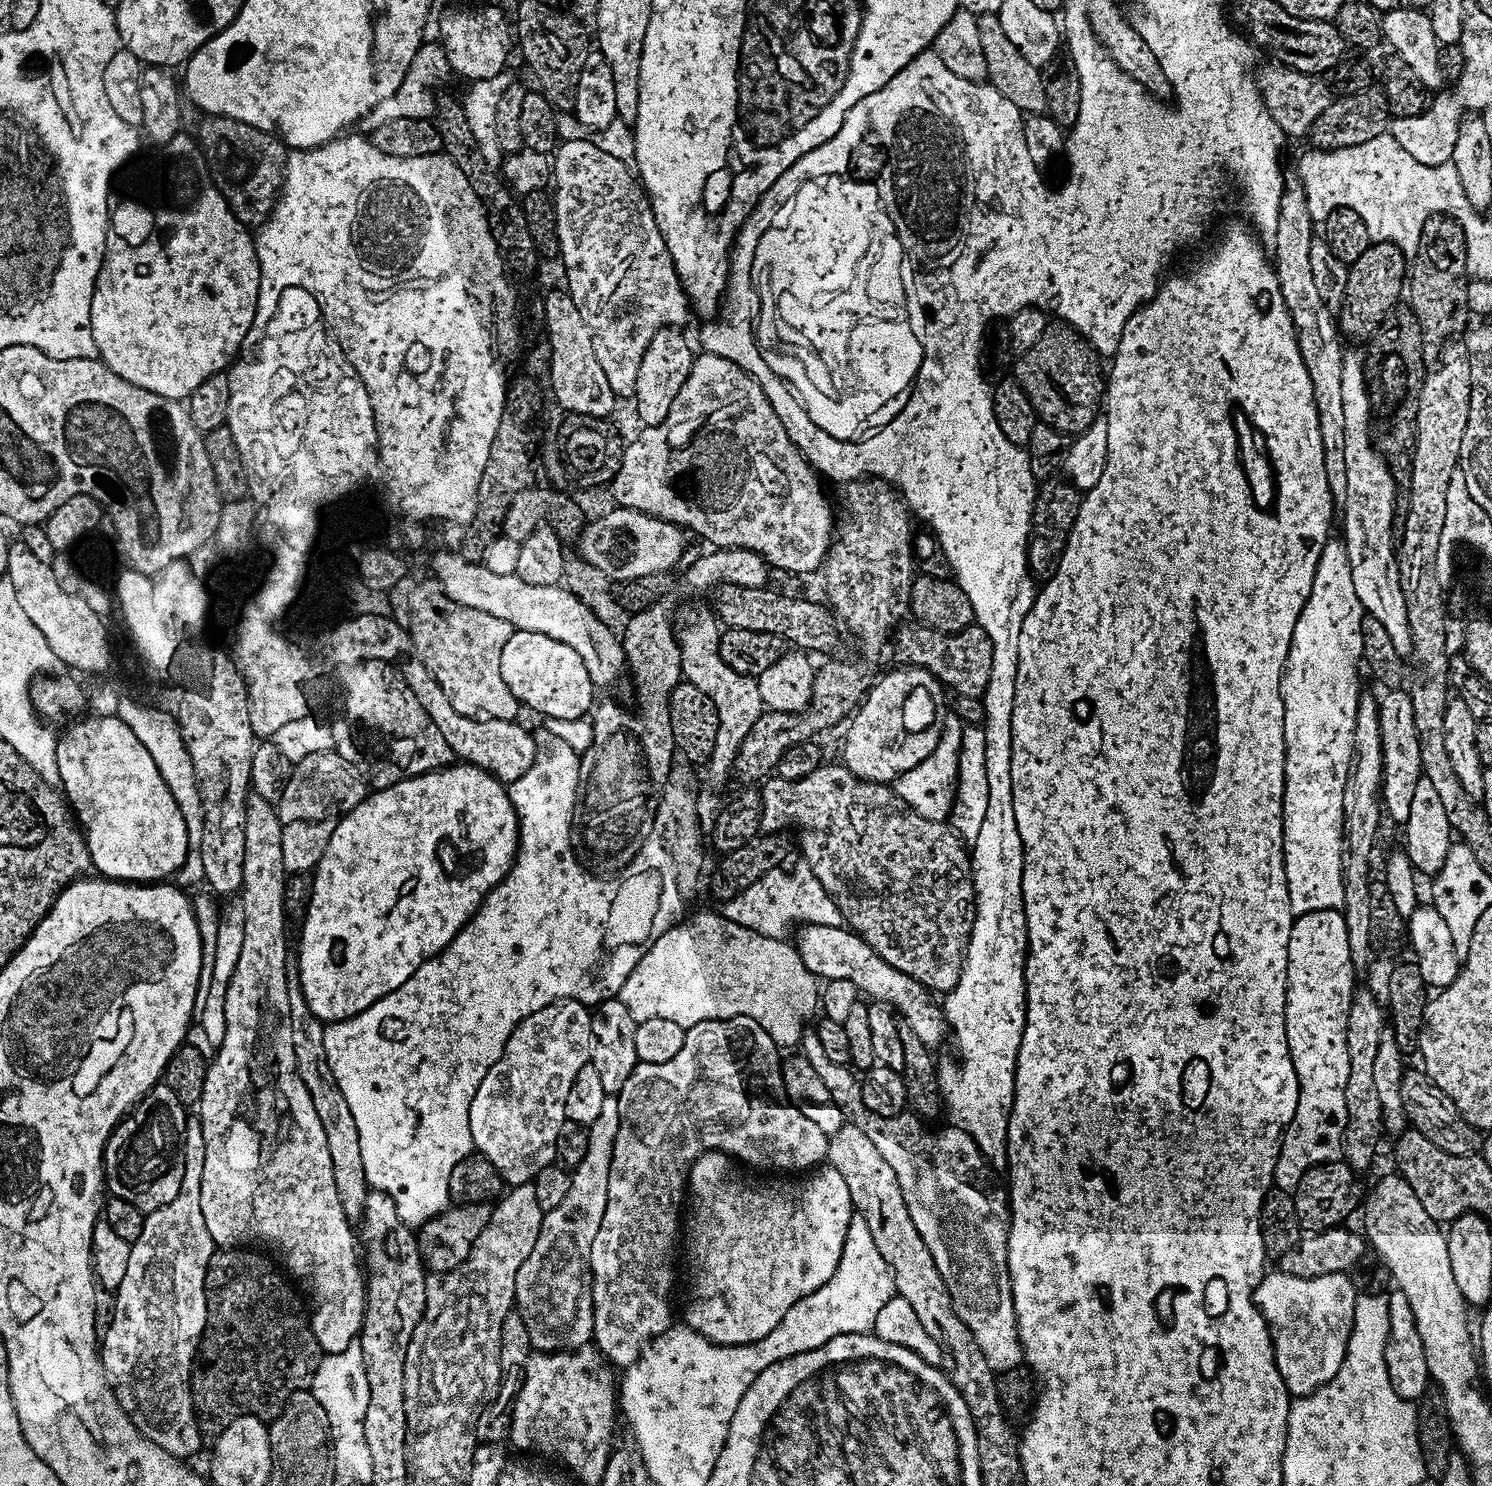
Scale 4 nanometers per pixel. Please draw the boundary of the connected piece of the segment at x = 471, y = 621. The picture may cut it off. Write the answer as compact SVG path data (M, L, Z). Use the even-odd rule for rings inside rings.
M435 578L421 579L417 583L411 604L410 633L415 655L442 686L454 710L475 720L516 720L521 715L522 705L514 698L514 694L510 694L510 686L506 686L502 678L502 646L510 642L510 634L514 630L512 624L488 614L486 610L476 610L474 606L456 602L444 592L444 587Z

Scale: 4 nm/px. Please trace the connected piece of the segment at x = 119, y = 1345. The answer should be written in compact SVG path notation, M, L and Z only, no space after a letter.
M189 1119L184 1131L184 1173L178 1198L144 1217L142 1234L130 1250L130 1262L122 1282L114 1290L116 1305L112 1308L112 1321L102 1332L100 1362L104 1365L104 1377L118 1398L122 1410L134 1422L136 1429L150 1442L162 1446L162 1450L177 1458L189 1458L200 1448L202 1433L196 1424L196 1409L192 1406L192 1366L200 1337L204 1335L206 1318L206 1270L214 1251L210 1230L206 1230L206 1218L202 1218L202 1166L206 1162L206 1146L202 1138L199 1119Z

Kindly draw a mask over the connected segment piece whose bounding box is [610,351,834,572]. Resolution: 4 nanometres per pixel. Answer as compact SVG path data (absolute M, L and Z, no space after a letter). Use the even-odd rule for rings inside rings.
M701 351L693 359L690 374L686 374L668 417L643 431L637 440L627 441L618 474L610 481L619 507L672 521L689 533L697 532L712 546L757 552L773 569L812 572L823 565L834 535L833 501L828 501L820 485L821 477L786 434L786 426L782 426L762 386L734 361ZM672 436L688 437L675 444Z

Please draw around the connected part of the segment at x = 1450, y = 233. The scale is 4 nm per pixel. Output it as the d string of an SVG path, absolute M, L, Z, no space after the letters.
M1452 214L1426 218L1422 238L1418 238L1418 250L1410 258L1410 271L1406 276L1406 304L1418 318L1424 343L1429 349L1439 349L1449 338L1459 337L1459 332L1463 333L1469 327L1469 291L1468 251L1459 219Z

